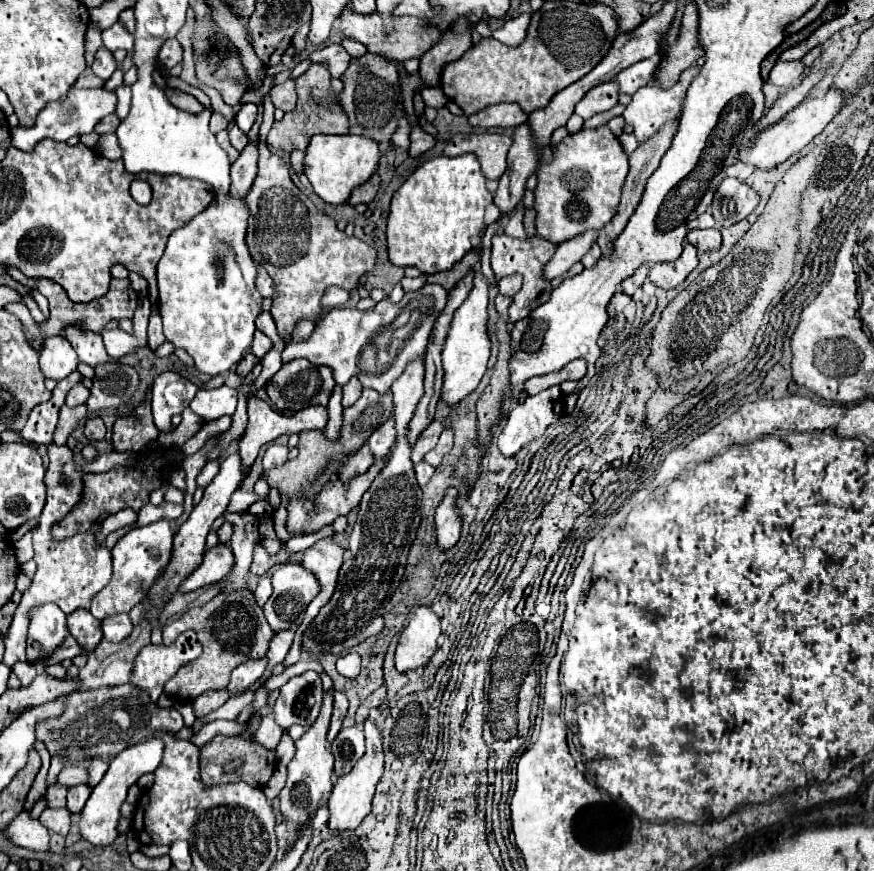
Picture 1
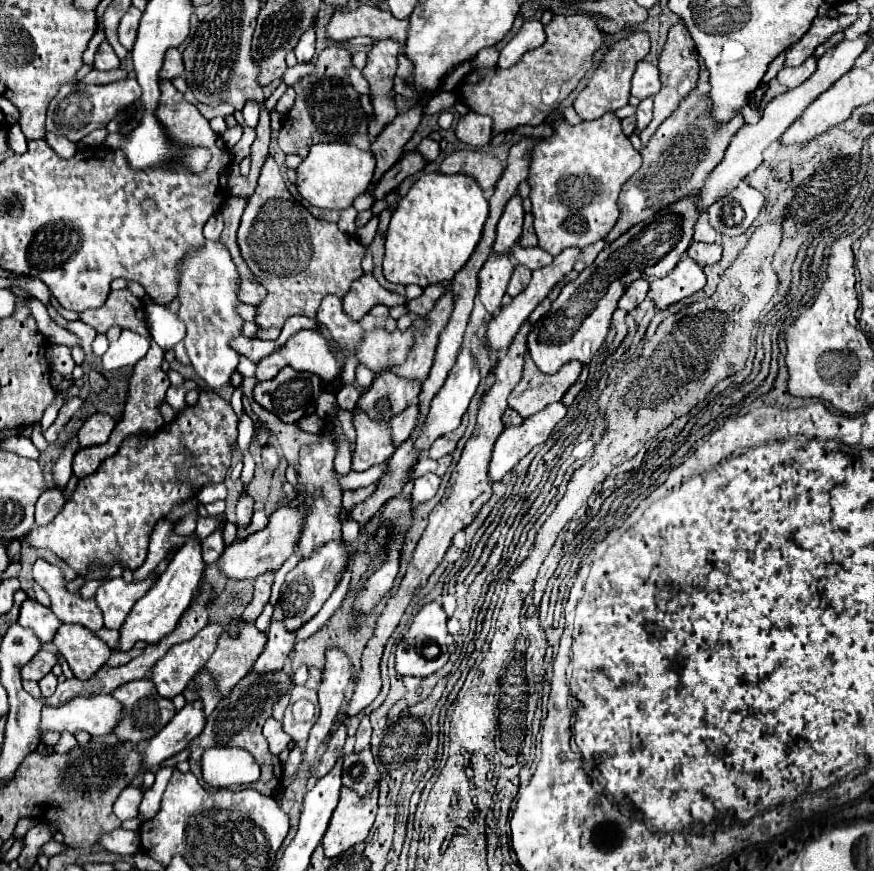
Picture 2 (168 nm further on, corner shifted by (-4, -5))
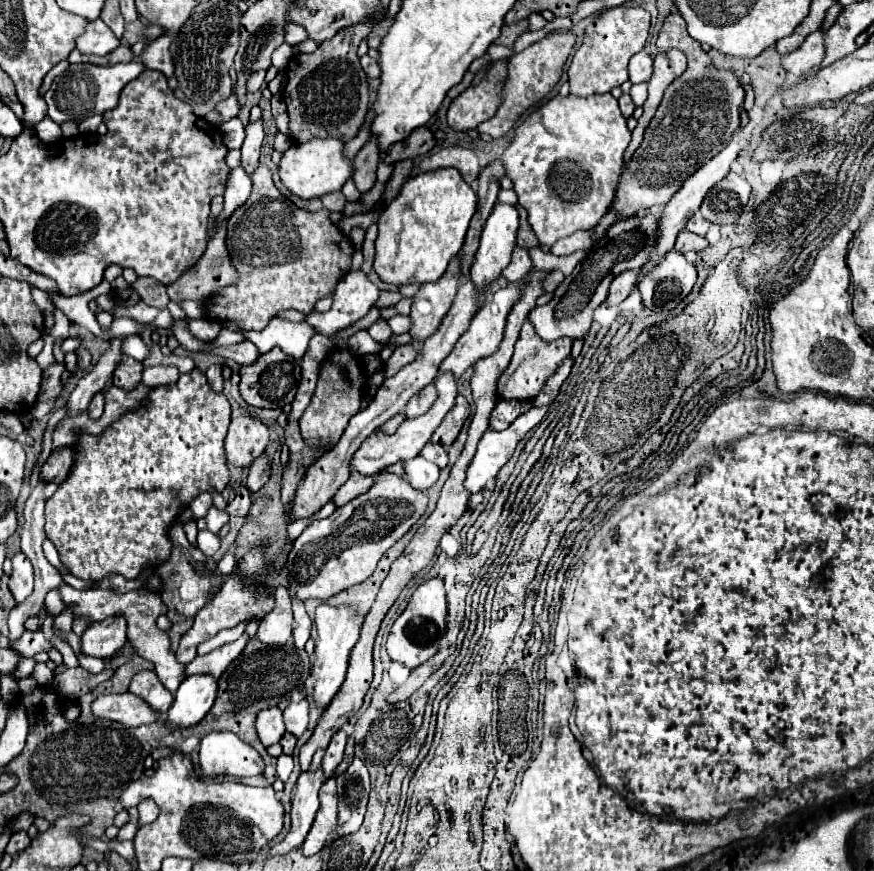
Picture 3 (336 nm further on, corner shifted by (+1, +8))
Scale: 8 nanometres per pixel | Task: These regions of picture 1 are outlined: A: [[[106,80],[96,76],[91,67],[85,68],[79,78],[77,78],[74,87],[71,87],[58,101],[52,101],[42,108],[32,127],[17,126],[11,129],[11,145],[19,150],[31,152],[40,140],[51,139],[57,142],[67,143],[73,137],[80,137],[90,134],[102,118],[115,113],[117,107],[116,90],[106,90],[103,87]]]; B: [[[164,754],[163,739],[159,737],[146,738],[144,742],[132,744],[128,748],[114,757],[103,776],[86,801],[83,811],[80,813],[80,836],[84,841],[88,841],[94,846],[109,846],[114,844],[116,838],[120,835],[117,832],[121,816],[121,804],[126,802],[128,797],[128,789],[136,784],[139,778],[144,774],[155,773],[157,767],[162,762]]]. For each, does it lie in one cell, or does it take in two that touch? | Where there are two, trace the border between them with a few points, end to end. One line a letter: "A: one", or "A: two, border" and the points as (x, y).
A: two, border (74, 87), (88, 88), (102, 87)
B: one

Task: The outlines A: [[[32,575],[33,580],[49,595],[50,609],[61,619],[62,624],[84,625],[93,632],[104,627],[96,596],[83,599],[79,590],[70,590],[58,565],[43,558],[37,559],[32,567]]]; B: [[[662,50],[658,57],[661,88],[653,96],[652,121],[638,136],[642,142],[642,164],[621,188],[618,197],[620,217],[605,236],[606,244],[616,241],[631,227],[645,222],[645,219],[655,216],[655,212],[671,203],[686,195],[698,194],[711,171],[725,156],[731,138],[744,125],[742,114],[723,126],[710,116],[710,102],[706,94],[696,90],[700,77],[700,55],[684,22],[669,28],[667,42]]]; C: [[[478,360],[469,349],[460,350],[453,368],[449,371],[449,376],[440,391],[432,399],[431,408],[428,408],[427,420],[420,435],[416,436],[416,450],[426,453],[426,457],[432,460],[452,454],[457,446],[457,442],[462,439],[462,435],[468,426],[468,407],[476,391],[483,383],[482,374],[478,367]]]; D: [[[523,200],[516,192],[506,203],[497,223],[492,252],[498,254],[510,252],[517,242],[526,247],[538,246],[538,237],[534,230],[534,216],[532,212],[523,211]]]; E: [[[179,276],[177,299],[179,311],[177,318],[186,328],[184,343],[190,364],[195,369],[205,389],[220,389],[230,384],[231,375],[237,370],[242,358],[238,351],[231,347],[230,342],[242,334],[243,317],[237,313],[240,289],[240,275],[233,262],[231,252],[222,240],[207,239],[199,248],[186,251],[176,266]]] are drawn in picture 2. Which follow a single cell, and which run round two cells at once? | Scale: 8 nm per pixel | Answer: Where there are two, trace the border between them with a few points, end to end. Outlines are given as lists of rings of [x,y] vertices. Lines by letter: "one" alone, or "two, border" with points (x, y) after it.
A: one
B: two, border (695, 90), (676, 107), (652, 133), (643, 146)
C: two, border (465, 413), (461, 417), (460, 423), (452, 430), (442, 434), (426, 453)
D: two, border (526, 213), (523, 216), (523, 224), (518, 241)
E: one

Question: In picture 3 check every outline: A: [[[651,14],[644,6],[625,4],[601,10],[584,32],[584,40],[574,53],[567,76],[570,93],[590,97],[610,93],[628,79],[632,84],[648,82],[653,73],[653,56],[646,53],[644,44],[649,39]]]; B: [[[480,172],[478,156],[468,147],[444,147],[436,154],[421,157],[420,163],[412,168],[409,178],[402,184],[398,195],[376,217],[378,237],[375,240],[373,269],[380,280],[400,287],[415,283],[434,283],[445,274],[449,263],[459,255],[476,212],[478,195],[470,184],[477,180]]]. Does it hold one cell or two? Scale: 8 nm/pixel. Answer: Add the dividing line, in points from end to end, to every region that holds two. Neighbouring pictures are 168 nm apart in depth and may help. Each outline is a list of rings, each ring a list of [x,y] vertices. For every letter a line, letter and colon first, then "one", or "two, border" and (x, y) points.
A: two, border (643, 49), (636, 52), (628, 61), (627, 73), (629, 78)
B: two, border (409, 177), (424, 171), (432, 171), (439, 167), (448, 166), (454, 167), (469, 185)

